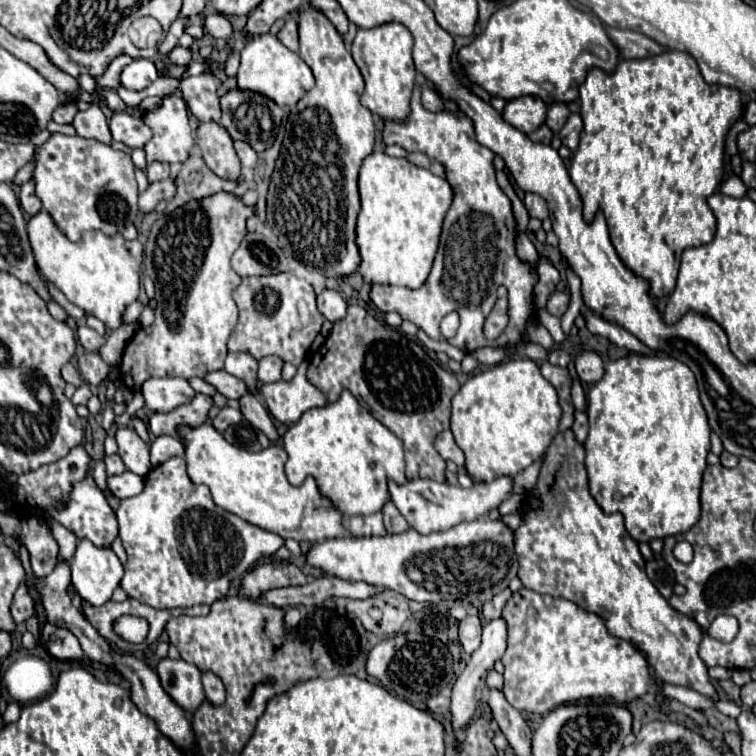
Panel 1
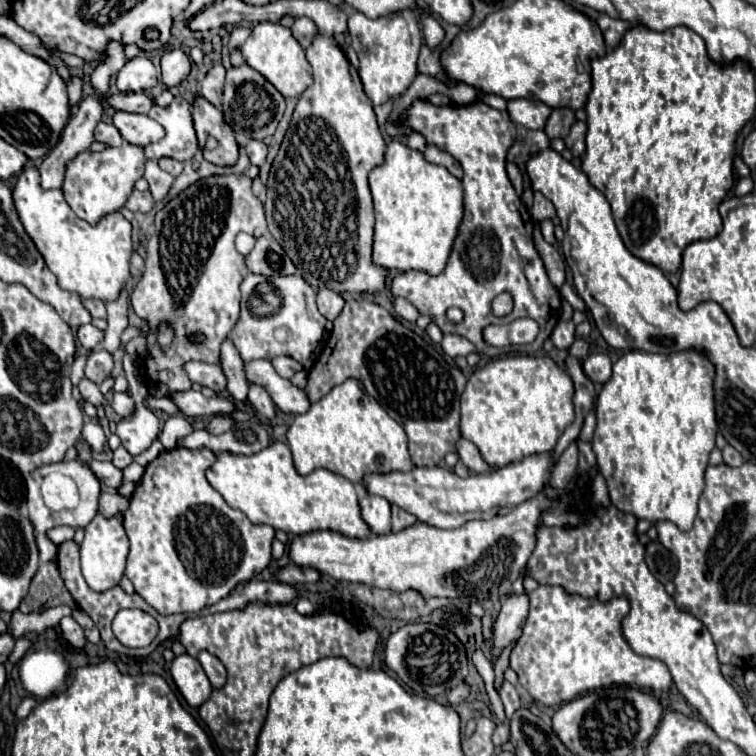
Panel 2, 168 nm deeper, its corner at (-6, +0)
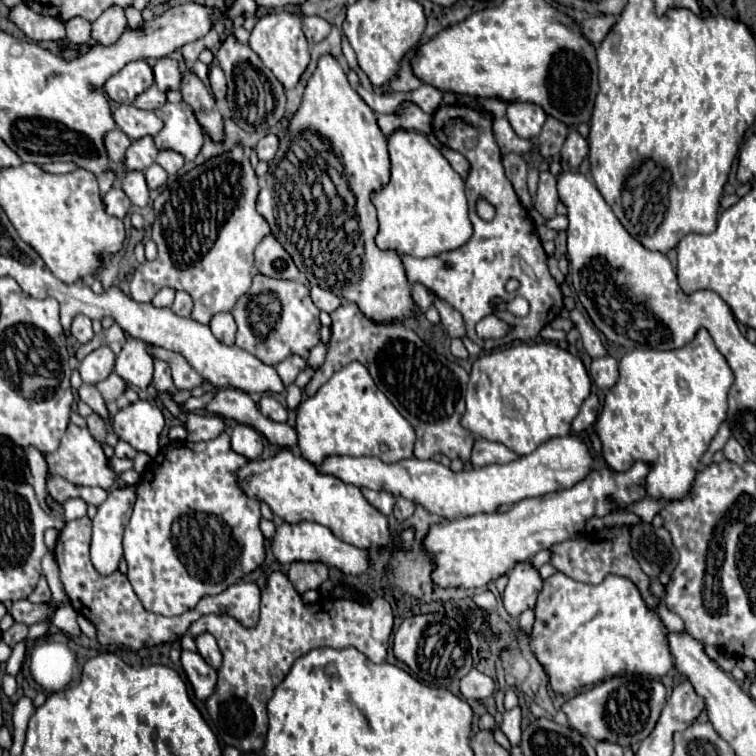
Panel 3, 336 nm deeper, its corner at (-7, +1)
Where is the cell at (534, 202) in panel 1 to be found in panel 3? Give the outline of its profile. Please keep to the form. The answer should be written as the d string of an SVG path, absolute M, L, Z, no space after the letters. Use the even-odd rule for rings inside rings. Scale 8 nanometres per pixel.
M544 171L544 173L540 173L534 207L536 207L536 211L538 211L542 217L552 219L552 217L556 217L556 205L558 205L556 179L554 179L554 175L552 175L550 171Z

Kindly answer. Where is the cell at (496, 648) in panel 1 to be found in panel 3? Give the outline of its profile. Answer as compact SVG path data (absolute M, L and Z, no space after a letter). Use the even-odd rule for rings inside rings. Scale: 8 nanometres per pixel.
M526 561L518 563L510 575L508 575L508 585L504 591L504 607L510 615L520 615L526 609L532 609L540 591L542 579L538 571Z

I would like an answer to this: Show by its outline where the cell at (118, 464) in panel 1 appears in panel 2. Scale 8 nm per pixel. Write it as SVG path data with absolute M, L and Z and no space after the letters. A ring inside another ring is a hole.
M119 446L115 452L113 452L113 460L111 460L119 470L123 470L127 464L131 464L133 462L133 456L123 448L123 446Z

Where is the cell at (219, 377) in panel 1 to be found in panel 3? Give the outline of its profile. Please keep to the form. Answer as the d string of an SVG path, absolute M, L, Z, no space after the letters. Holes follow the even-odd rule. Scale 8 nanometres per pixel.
M150 347L150 353L156 355L158 359L164 359L164 361L170 363L172 379L174 379L174 385L176 385L178 389L188 389L188 391L192 391L194 387L198 387L198 385L204 383L202 375L200 375L180 353L166 351L166 349L160 349L160 347Z

